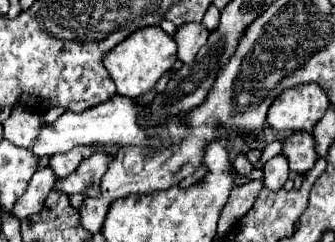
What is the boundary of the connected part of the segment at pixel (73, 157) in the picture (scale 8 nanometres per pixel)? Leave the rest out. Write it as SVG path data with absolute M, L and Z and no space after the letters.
M75 147L67 153L57 153L51 157L49 167L57 173L57 177L67 177L67 173L73 173L77 169L77 165L87 159L93 153L93 149L89 147Z

